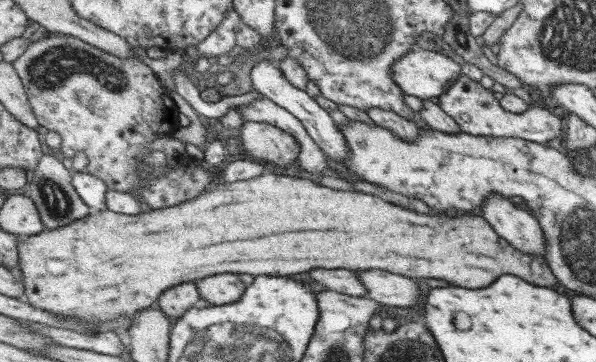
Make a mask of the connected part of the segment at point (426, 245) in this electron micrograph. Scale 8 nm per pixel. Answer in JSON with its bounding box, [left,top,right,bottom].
[16,173,557,334]

